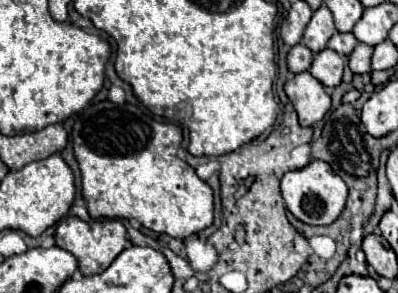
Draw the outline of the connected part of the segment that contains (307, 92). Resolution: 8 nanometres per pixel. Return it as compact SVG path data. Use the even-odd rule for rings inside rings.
M299 73L289 79L285 83L285 93L299 115L301 127L313 127L331 107L331 97L311 73Z

